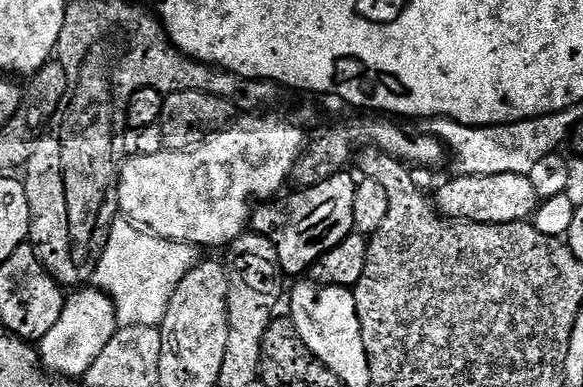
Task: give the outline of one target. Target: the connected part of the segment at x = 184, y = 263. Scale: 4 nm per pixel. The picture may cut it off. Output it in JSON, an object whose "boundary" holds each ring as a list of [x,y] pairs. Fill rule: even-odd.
{"boundary":[[[125,217],[115,218],[110,225],[108,244],[100,256],[92,282],[113,300],[119,327],[160,327],[168,312],[177,286],[200,261],[199,251],[187,242],[160,238],[134,225]]]}

